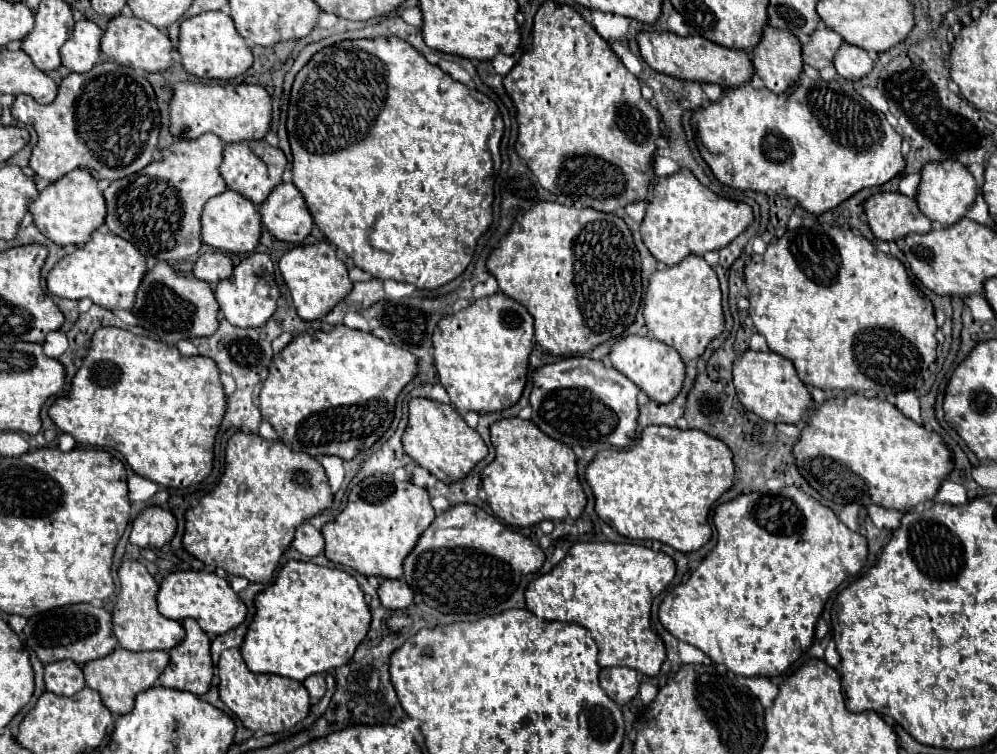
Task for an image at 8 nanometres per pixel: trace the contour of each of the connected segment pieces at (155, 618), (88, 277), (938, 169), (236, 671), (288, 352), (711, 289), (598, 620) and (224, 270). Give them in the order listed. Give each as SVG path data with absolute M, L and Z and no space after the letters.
M125 560L125 562L121 562L117 574L119 574L121 590L119 590L117 602L111 612L111 616L113 616L111 630L113 630L119 646L123 646L125 650L133 650L133 652L171 650L173 646L177 646L177 642L181 642L185 632L181 630L181 622L169 620L157 612L157 602L155 602L157 582L147 572L147 568L141 562Z
M95 230L89 242L79 246L73 254L63 256L51 268L51 272L47 274L47 288L51 294L61 298L89 298L93 300L93 304L99 304L107 310L131 310L145 268L145 258L133 244L117 238L115 234Z
M927 162L921 168L921 182L917 190L917 204L919 210L933 222L939 222L943 226L951 226L957 220L961 220L967 212L967 208L973 204L977 196L977 184L975 178L969 174L969 170L961 162Z
M237 648L223 650L219 664L219 696L223 704L243 722L245 728L265 734L277 734L283 730L293 728L297 722L301 722L309 714L309 694L305 686L297 680L273 676L273 674L253 674L245 666L241 652Z
M343 324L329 332L299 334L295 336L269 366L269 376L263 380L259 392L259 410L263 420L267 420L281 442L293 450L305 452L309 456L331 454L343 460L351 460L357 452L371 448L389 428L393 420L395 400L405 384L413 380L417 372L417 358L395 346L385 344L371 332L361 332L347 328Z
M687 256L675 266L655 270L643 296L643 316L649 334L675 348L683 362L699 358L725 324L717 274L701 256Z
M577 542L577 544L573 544L573 546L569 548L567 556L565 556L549 574L543 574L543 576L535 578L535 580L527 586L527 590L525 590L525 602L527 602L527 610L529 610L531 614L535 614L537 618L573 622L573 624L579 624L579 626L587 628L589 634L591 634L591 638L595 640L595 644L597 644L597 648L599 648L599 658L597 658L597 662L599 662L601 668L627 666L627 668L633 668L633 670L637 670L637 672L641 672L641 674L655 676L655 674L659 672L661 664L665 662L665 646L663 646L661 638L655 634L655 630L651 628L651 620L649 620L651 602L653 602L655 596L659 596L659 594L667 588L667 584L673 580L673 576L675 576L675 562L673 562L671 556L667 556L667 554L663 554L663 552L653 552L651 548L645 548L645 546L639 546L639 544L629 544L629 542L625 542L625 544L615 544L615 542Z
M205 252L197 258L193 266L193 274L199 280L205 280L211 286L215 286L219 280L225 280L229 278L229 274L233 274L233 262L229 256L221 252Z

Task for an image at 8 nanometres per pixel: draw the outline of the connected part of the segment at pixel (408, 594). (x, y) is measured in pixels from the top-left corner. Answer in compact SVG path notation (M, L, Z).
M383 580L383 584L377 588L379 600L385 608L399 610L413 604L413 592L403 580Z

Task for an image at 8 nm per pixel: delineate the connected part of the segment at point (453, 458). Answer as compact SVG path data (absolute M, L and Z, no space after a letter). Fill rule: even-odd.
M413 398L409 402L409 424L403 432L401 442L405 452L419 466L429 470L445 484L465 478L469 470L487 456L487 446L477 434L477 430L469 428L453 406L433 402L429 398Z

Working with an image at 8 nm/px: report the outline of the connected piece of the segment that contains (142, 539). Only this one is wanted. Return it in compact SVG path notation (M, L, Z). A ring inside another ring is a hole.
M149 506L133 520L129 542L139 548L161 548L173 538L175 528L175 516L169 510Z

